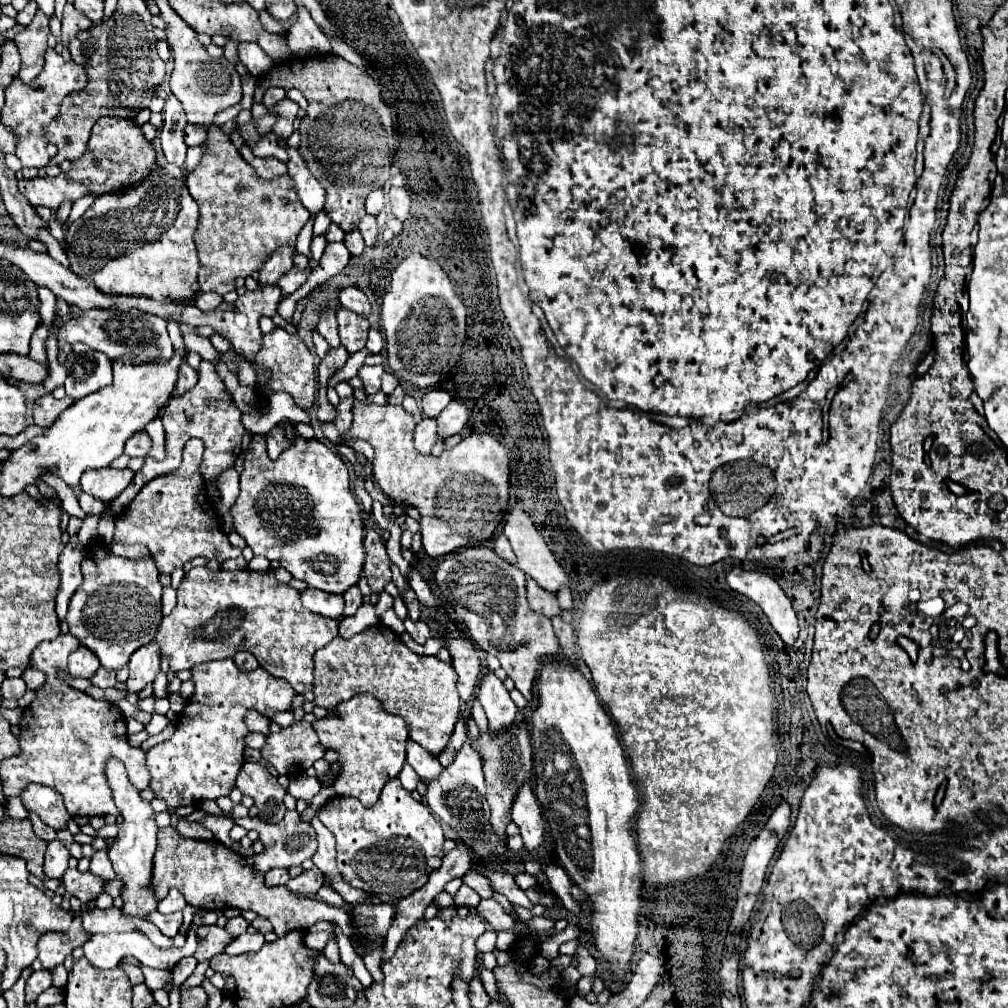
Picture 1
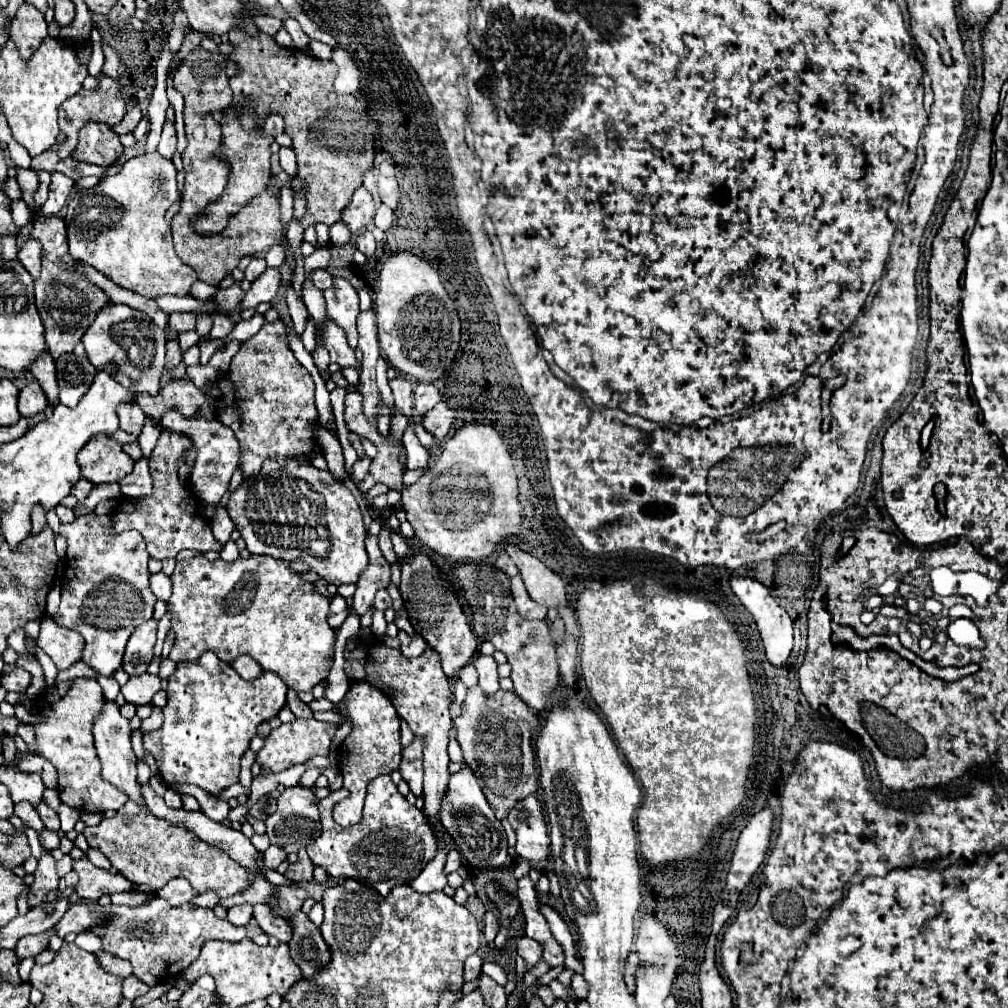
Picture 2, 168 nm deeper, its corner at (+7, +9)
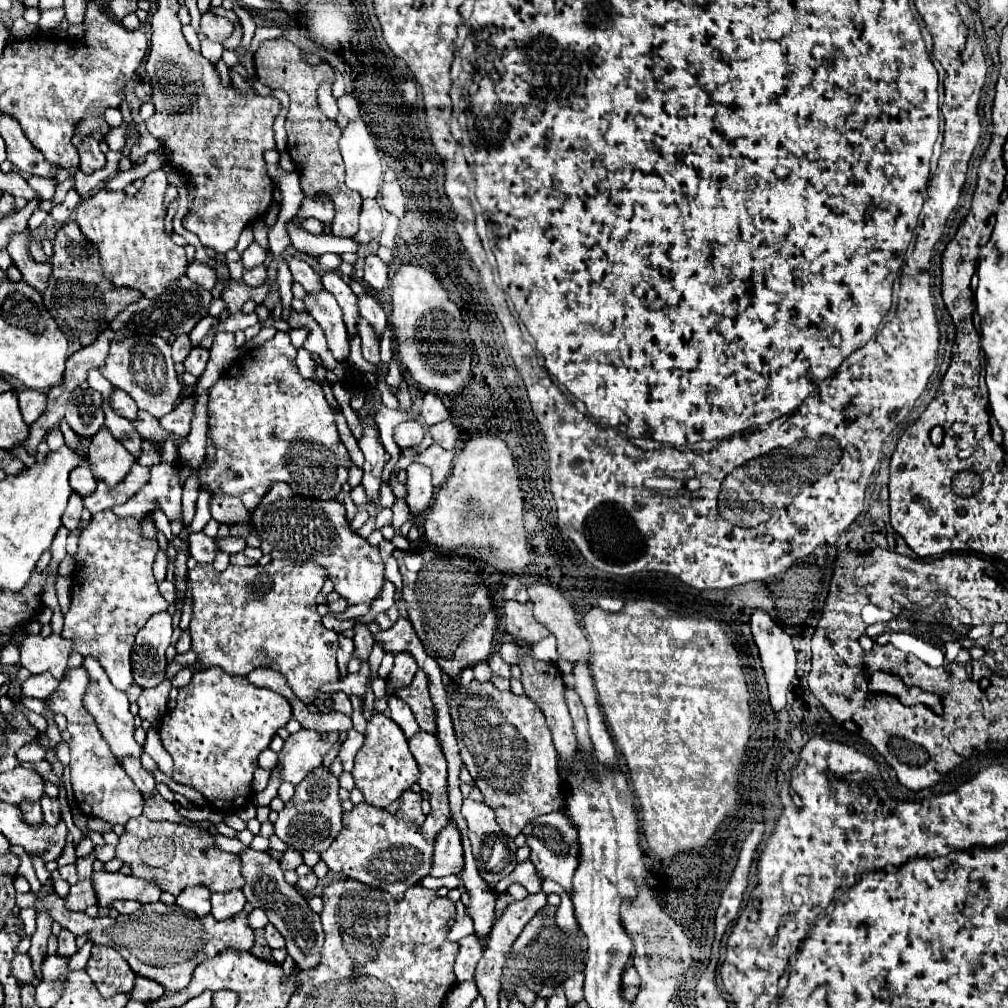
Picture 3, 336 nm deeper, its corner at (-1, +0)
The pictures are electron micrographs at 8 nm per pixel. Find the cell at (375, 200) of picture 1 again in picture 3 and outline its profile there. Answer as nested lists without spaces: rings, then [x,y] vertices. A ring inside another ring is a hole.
[[[364,199],[362,201],[362,211],[360,211],[360,231],[354,237],[358,243],[370,243],[382,233],[384,227],[384,215],[376,199]]]

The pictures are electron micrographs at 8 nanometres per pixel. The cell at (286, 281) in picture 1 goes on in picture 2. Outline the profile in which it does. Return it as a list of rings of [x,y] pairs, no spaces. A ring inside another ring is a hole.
[[[266,268],[264,274],[252,282],[252,288],[246,292],[242,300],[242,308],[256,308],[260,302],[272,302],[276,298],[280,288],[280,270],[278,268]]]

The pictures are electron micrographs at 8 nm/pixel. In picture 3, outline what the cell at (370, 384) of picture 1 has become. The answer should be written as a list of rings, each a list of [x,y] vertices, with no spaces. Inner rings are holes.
[[[322,287],[318,293],[306,293],[304,297],[306,311],[316,319],[316,323],[322,327],[326,339],[328,339],[328,349],[334,353],[338,361],[344,361],[350,353],[348,349],[348,331],[346,325],[342,323],[342,309],[338,307],[338,301],[330,291]]]

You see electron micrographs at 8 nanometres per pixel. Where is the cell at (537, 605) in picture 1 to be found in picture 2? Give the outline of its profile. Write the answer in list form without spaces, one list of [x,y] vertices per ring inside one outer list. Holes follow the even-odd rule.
[[[518,574],[518,576],[514,576],[510,582],[512,582],[512,596],[514,596],[514,602],[516,602],[516,606],[518,606],[518,612],[520,612],[524,618],[528,618],[528,620],[544,620],[548,608],[546,608],[546,606],[538,606],[538,602],[534,602],[534,600],[526,594],[522,576]]]

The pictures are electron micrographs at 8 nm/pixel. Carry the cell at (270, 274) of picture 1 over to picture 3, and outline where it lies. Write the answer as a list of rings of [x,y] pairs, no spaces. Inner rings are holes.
[[[258,265],[254,269],[244,269],[242,279],[250,287],[260,287],[264,283],[264,279],[266,279],[266,265]]]

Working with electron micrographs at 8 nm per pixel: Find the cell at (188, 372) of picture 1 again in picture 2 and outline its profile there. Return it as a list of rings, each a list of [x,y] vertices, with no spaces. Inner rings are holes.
[[[168,340],[166,344],[166,368],[176,368],[182,360],[182,350],[178,346],[178,340]]]

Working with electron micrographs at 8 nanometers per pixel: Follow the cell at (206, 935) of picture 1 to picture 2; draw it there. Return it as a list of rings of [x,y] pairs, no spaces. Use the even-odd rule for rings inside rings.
[[[154,898],[138,908],[128,906],[100,906],[100,912],[108,910],[112,916],[106,926],[94,928],[96,934],[104,940],[104,950],[124,958],[132,964],[134,976],[154,988],[160,978],[176,976],[184,972],[200,954],[200,948],[208,940],[230,940],[240,942],[246,936],[244,928],[232,926],[228,920],[220,920],[214,916],[210,908],[198,908],[192,904],[186,906],[170,906],[162,898]]]

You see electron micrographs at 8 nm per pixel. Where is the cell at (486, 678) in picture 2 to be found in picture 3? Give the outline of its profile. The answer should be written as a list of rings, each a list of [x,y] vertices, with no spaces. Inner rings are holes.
[[[494,651],[492,655],[490,655],[490,659],[488,659],[488,665],[492,667],[492,673],[494,675],[500,675],[500,677],[510,677],[510,665],[500,657],[500,653],[498,651]]]

